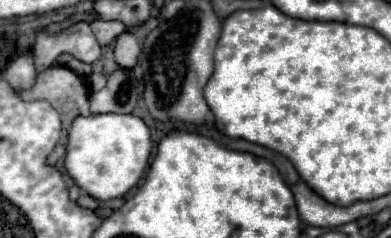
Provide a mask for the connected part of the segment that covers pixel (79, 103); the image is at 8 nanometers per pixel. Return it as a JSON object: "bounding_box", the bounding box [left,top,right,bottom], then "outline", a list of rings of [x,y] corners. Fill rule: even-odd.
{"bounding_box":[19,66,89,136],"outline":[[[51,66],[47,68],[45,72],[41,72],[37,76],[37,84],[27,90],[27,92],[19,92],[19,96],[27,102],[31,100],[47,100],[49,104],[53,104],[53,108],[57,108],[57,112],[61,114],[63,118],[63,128],[65,128],[65,136],[67,136],[67,130],[71,128],[71,122],[77,118],[77,116],[89,116],[89,86],[85,86],[83,78],[73,72],[71,68],[67,66]]]}

